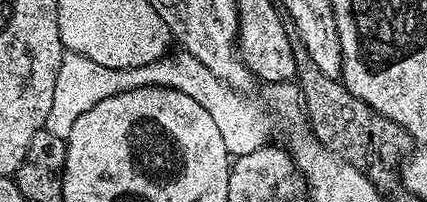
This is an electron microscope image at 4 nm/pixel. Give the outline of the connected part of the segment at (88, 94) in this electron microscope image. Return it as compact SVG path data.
M183 51L169 52L167 55L159 57L154 63L146 63L142 67L130 67L129 69L102 67L102 63L94 63L92 59L86 59L77 53L65 52L62 63L58 67L58 75L54 79L54 103L50 103L50 115L46 115L44 128L50 131L50 135L58 135L67 139L75 121L83 112L90 111L90 107L94 107L94 103L102 103L102 99L110 99L110 95L118 95L122 91L130 91L143 85L161 85L167 89L182 91L182 95L190 95L190 99L194 99L199 106L206 107L206 112L214 119L214 124L222 134L222 143L226 143L226 151L229 158L232 159L250 155L250 151L258 151L263 145L269 144L273 140L272 136L279 131L283 121L298 119L300 121L302 117L301 92L296 83L292 81L272 83L265 88L268 90L261 97L248 97L252 95L241 95L239 92L229 89L228 85L219 81L214 75L210 75L210 71L206 71L206 67L202 67L202 63L198 63L198 59L194 59L194 55Z

